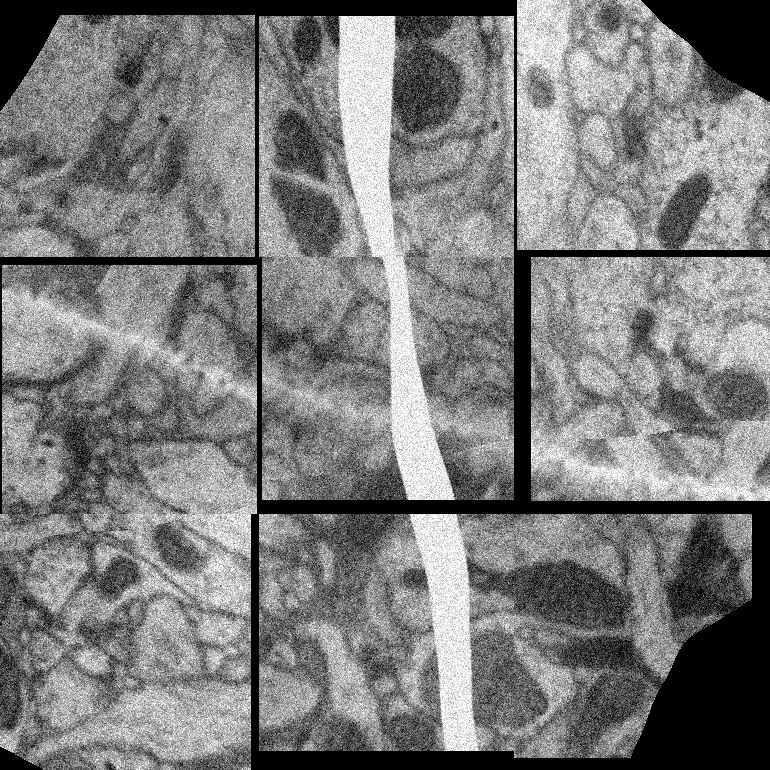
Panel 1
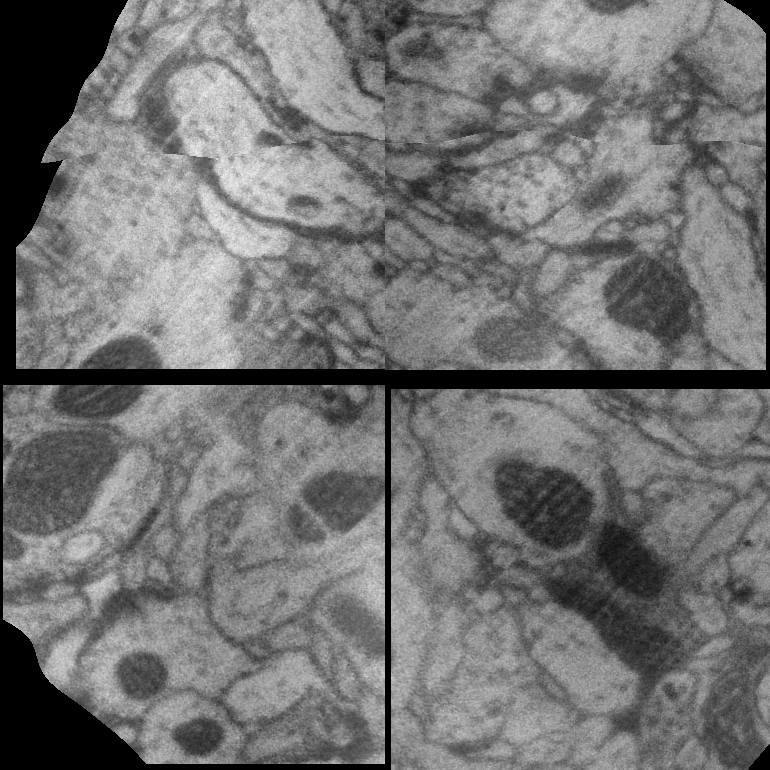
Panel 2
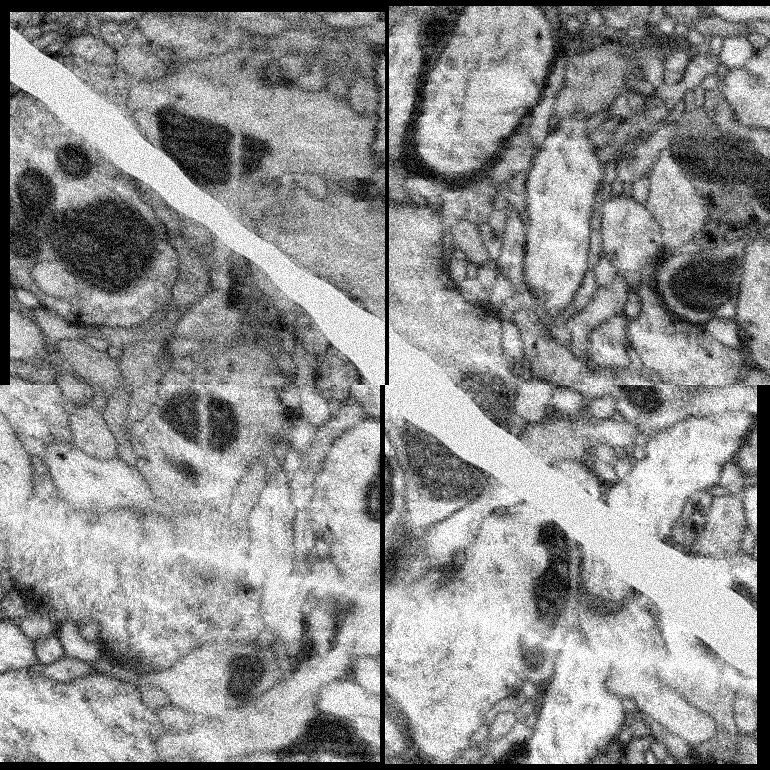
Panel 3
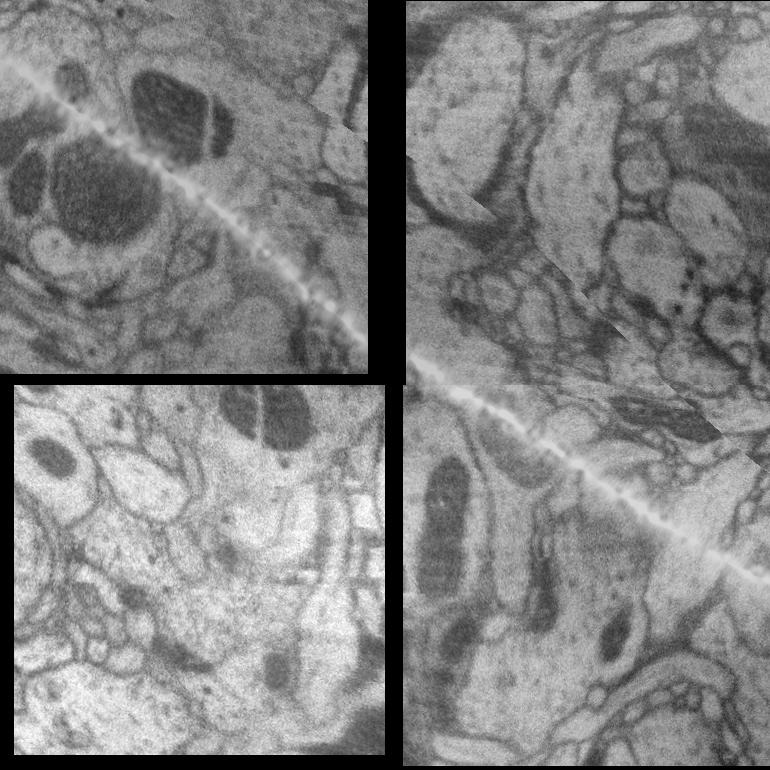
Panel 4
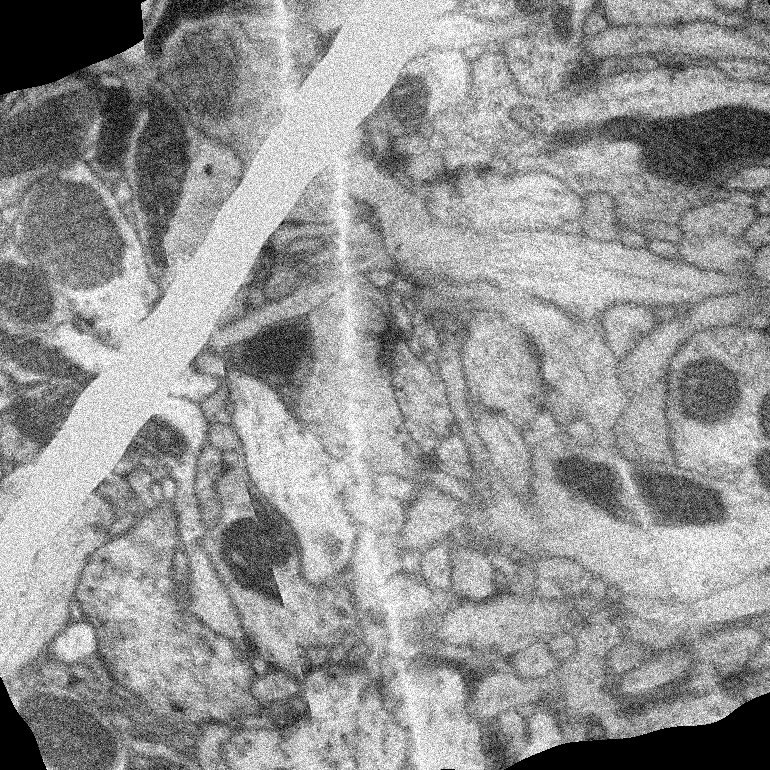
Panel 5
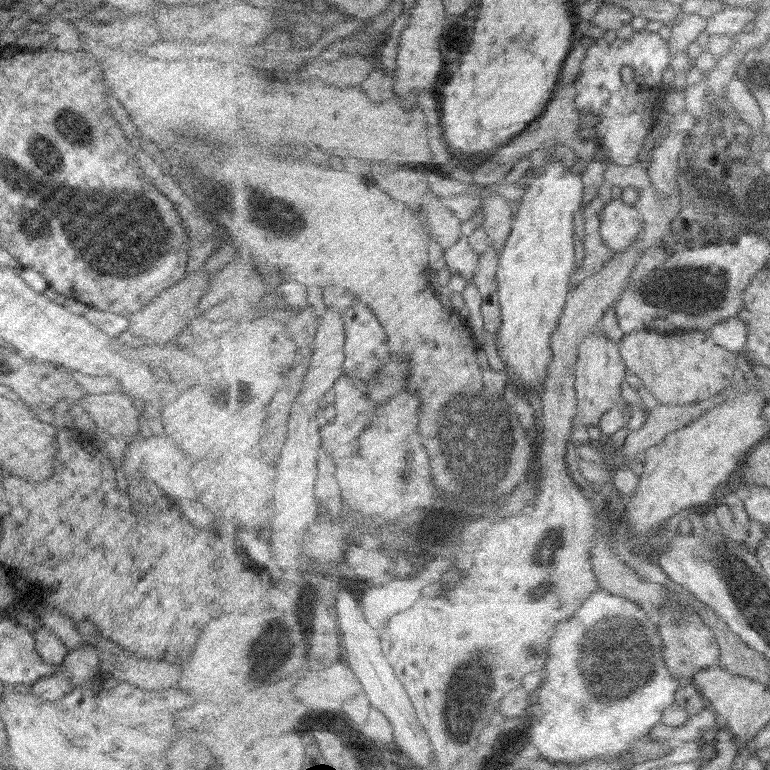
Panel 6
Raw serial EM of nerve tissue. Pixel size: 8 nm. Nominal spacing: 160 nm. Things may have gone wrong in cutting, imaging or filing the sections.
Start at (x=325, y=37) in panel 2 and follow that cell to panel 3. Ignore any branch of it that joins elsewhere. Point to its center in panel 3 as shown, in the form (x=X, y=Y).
(x=561, y=192)

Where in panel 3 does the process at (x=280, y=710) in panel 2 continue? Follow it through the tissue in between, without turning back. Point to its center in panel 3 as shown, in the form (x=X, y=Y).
(x=92, y=484)

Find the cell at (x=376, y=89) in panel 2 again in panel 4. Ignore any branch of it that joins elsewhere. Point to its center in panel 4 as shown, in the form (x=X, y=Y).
(x=649, y=168)

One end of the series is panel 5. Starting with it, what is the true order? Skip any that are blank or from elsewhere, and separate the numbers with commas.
5, 1, 6, 3, 4, 2

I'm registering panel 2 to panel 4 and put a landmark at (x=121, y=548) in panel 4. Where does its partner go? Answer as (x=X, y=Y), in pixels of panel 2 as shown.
(x=308, y=736)

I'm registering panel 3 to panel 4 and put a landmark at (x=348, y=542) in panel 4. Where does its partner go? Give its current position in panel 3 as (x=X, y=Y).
(x=286, y=558)

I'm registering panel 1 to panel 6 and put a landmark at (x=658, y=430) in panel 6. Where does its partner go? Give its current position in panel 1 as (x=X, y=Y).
(x=240, y=677)

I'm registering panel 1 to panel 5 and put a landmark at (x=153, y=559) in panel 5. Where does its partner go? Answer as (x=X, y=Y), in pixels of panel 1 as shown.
(x=168, y=622)

